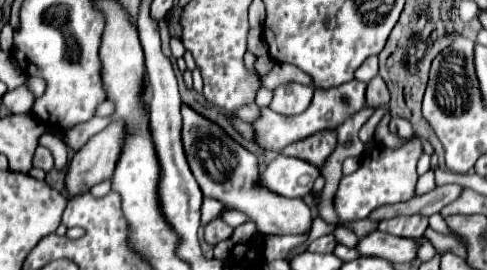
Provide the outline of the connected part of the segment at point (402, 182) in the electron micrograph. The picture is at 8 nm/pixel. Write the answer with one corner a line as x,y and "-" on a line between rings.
413,139
399,149
383,147
383,149
379,149
379,155
363,155
361,167
351,175
343,175
339,181
339,187
333,195
333,209
339,215
339,223
365,219
379,205
413,199
415,185
419,179
415,165
417,165
417,159
421,153
423,153
421,143

